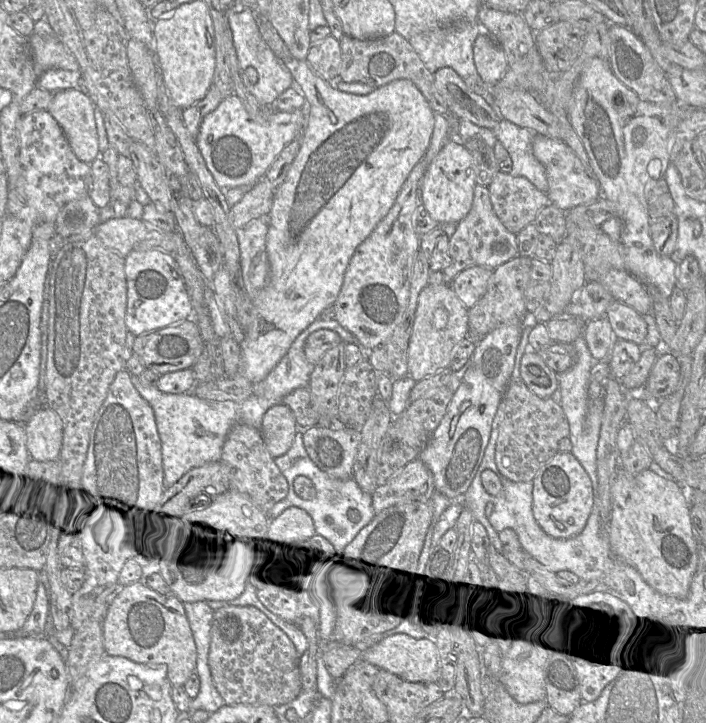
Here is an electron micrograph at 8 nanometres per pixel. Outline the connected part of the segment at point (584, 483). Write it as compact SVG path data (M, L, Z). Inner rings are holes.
M559 451L538 470L531 483L532 511L542 531L556 539L568 539L581 533L594 497L591 481L576 458L571 453Z

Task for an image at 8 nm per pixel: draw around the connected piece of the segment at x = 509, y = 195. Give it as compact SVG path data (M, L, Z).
M502 171L494 176L487 188L495 214L502 224L515 235L532 224L539 212L550 203L548 194L539 191L529 180Z

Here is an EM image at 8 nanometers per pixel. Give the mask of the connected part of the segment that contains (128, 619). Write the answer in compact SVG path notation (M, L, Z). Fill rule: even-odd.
M146 582L122 586L109 605L103 621L103 642L106 653L120 656L149 666L163 665L173 686L184 686L189 676L196 671L197 650L185 608L174 594L164 595L150 588Z

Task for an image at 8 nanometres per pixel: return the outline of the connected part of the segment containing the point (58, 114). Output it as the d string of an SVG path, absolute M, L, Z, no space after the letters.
M80 87L55 93L47 109L61 126L76 157L88 165L101 154L95 120L96 107Z

